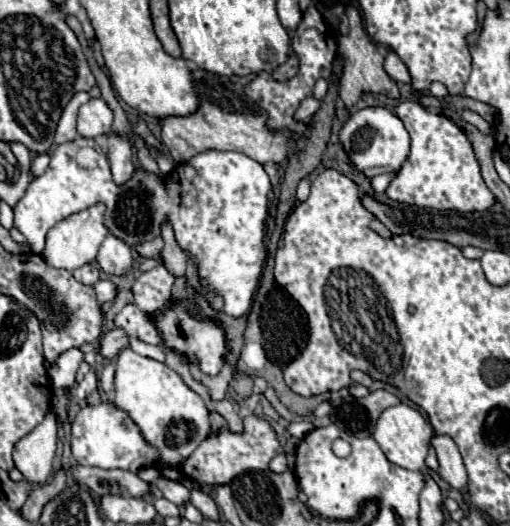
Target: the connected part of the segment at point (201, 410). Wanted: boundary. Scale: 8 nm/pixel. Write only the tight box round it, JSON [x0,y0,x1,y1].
[115,347,211,479]

